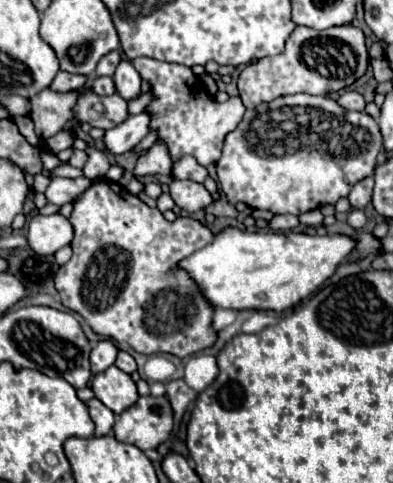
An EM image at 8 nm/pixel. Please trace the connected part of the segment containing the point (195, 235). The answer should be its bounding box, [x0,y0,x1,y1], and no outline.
[54,181,218,357]

